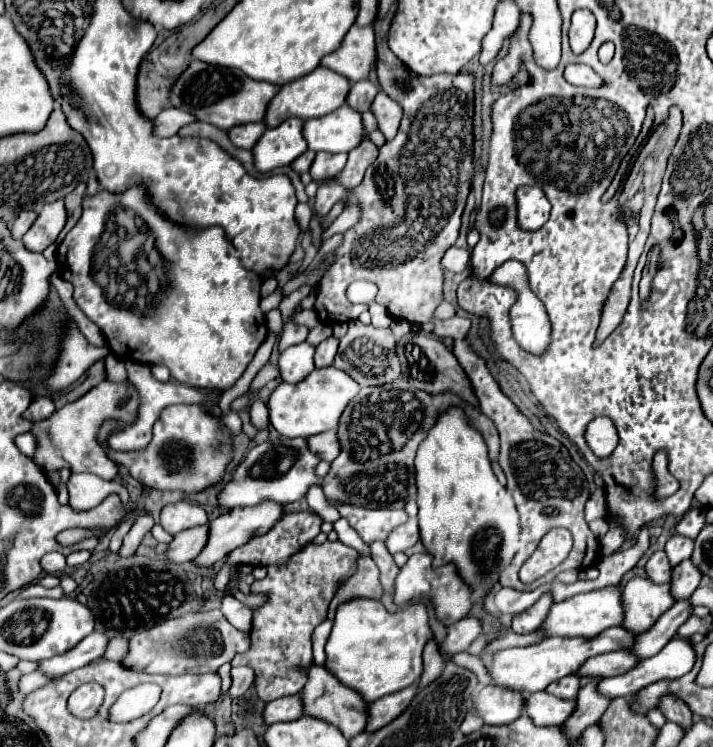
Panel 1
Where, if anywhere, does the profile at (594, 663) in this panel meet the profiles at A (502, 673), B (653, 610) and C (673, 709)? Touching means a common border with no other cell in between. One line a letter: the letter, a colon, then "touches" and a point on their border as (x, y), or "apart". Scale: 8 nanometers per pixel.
A: touches (596, 655)
B: apart
C: apart

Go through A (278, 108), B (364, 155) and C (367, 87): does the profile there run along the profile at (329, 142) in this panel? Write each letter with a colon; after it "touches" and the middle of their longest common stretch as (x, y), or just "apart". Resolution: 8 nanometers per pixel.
A: touches (325, 114)
B: touches (356, 145)
C: touches (353, 108)

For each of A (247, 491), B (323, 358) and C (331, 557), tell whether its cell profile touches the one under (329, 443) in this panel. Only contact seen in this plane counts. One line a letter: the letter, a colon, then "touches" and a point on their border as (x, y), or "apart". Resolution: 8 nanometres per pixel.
A: touches (311, 449)
B: apart
C: apart

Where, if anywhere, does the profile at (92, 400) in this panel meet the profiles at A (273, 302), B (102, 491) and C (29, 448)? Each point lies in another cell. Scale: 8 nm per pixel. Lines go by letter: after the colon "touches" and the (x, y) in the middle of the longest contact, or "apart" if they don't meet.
A: apart
B: touches (94, 474)
C: touches (36, 442)

